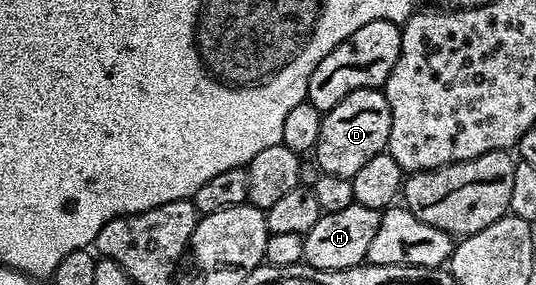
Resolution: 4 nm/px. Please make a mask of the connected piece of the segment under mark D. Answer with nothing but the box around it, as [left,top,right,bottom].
[314,89,390,179]

